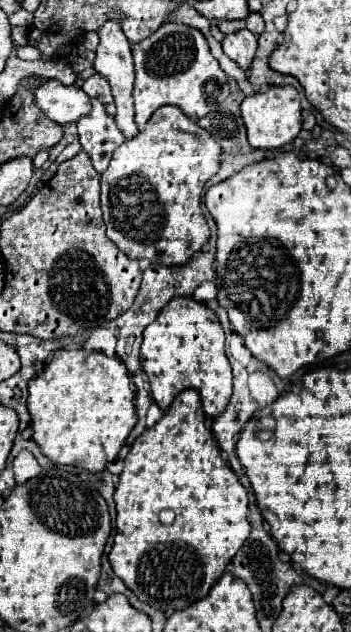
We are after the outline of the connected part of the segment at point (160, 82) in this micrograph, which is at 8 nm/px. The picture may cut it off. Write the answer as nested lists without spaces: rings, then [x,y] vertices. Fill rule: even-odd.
[[[165,22],[147,40],[131,46],[131,50],[135,60],[135,122],[139,130],[143,130],[151,114],[165,104],[173,104],[191,120],[199,120],[229,96],[227,74],[211,54],[207,38],[197,28]]]

